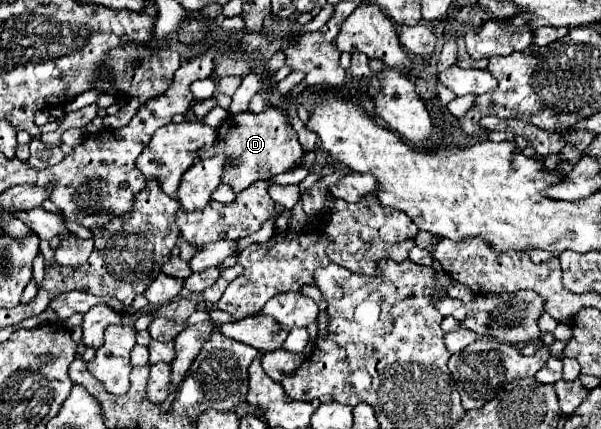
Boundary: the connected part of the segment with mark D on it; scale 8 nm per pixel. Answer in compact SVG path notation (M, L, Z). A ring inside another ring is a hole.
M265 109L259 115L253 113L237 113L229 115L217 129L217 139L213 143L213 149L199 149L199 157L209 157L211 153L225 153L231 167L223 173L223 183L227 183L235 193L241 193L245 187L253 185L261 179L271 179L279 173L285 173L293 167L297 167L303 159L303 147L299 141L293 141L297 133L289 123L289 117L277 109Z

